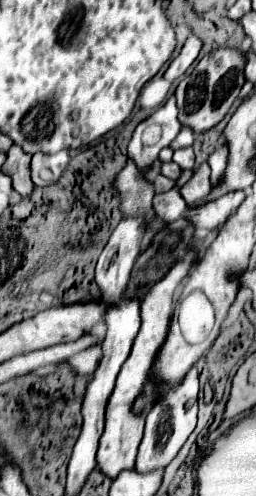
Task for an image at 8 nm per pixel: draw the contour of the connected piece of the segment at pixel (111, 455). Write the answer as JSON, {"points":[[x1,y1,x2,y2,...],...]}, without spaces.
{"points":[[190,249,180,261,176,261,170,267,170,271,160,281,156,281,152,285,152,289,148,291,148,295,142,301,142,327,134,339,130,357,124,361,124,365,118,373,114,393,112,393,108,407,106,407,106,429,104,429,104,435,100,439,100,449,98,449,98,467,110,479,118,477,118,473,124,469,134,469,134,465,136,465,138,445,140,445,142,431,144,431,144,415,134,415,132,403,138,397,138,393,142,391,142,385,146,383,146,377,150,373,150,365,154,361,154,353,158,351,158,345,162,345,162,341,166,339,166,329,168,329,170,313,172,313,174,289,188,275,194,261,196,261,196,251]]}

